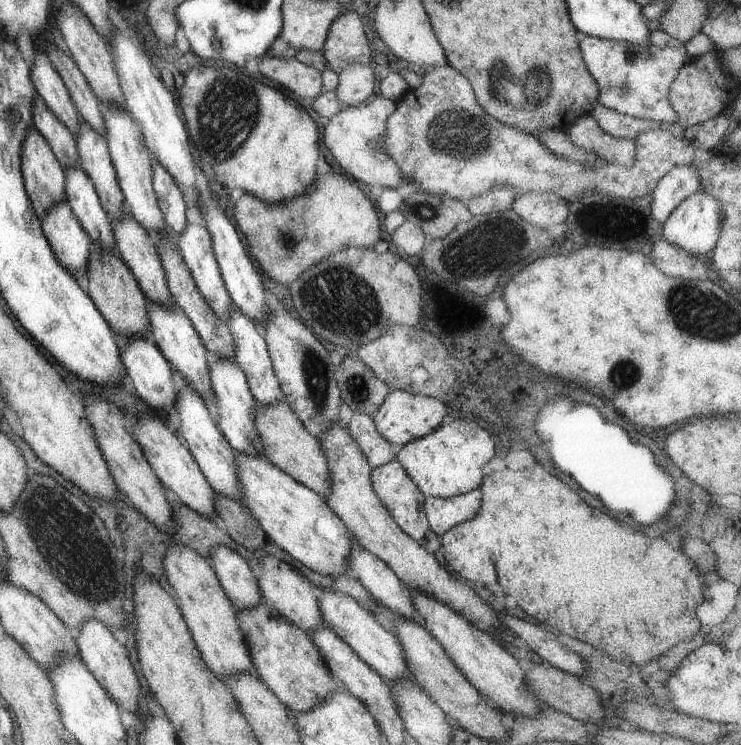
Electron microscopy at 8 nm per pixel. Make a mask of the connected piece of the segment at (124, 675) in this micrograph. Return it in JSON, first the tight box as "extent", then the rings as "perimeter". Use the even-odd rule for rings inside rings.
{"extent":[76,619,139,714],"perimeter":[[[95,619],[86,620],[78,630],[76,637],[78,656],[83,661],[84,667],[97,679],[101,688],[109,698],[123,710],[137,714],[137,696],[139,696],[139,680],[127,659],[125,647],[111,635],[110,630]]]}

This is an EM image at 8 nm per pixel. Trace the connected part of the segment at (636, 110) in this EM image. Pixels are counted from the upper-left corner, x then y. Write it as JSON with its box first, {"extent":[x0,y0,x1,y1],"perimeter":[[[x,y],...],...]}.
{"extent":[578,30,688,123],"perimeter":[[[657,30],[650,32],[648,47],[644,49],[627,41],[610,41],[589,35],[583,36],[578,45],[587,72],[595,79],[598,86],[597,103],[624,115],[662,123],[677,123],[678,114],[669,104],[668,90],[677,71],[686,63],[685,60],[688,58],[684,43],[671,38],[661,30]]]}

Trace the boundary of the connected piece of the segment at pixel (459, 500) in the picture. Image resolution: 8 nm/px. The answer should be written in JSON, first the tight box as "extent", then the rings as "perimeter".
{"extent":[422,488,481,537],"perimeter":[[[478,488],[447,498],[425,497],[422,508],[429,528],[442,537],[452,526],[473,518],[481,497]]]}

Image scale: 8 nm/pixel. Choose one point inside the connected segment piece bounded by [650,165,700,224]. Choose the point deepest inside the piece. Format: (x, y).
(678, 183)

